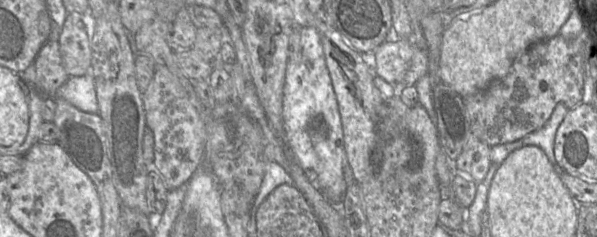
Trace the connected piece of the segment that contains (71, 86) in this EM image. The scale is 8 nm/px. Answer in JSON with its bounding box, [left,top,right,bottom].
[56,72,99,114]

